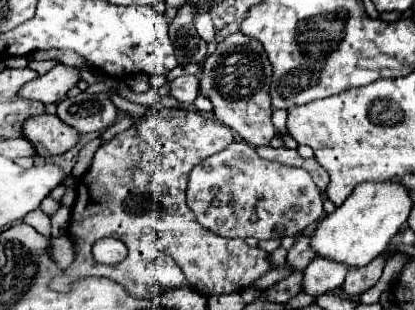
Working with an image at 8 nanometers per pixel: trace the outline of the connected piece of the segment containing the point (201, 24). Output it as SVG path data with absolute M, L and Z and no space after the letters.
M200 16L200 18L196 18L196 30L198 30L198 34L200 34L206 42L212 42L212 40L214 40L216 28L214 28L210 16Z

